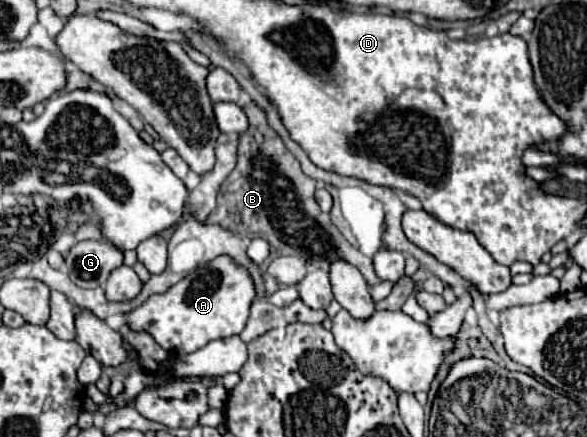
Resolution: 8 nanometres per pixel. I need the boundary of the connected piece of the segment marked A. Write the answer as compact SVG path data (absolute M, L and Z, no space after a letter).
M219 256L193 274L187 274L165 294L155 294L143 306L129 312L127 324L133 332L151 334L153 340L171 354L191 354L213 340L241 334L253 300L255 288L247 270L239 268L229 256Z

